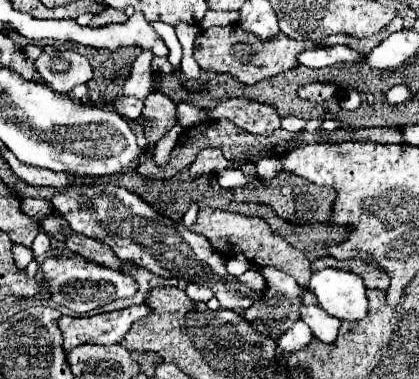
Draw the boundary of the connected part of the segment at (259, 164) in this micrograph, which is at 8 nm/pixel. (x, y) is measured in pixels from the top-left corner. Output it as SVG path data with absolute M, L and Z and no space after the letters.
M264 157L264 159L256 161L254 165L258 169L258 177L266 177L266 179L272 179L282 171L280 159L272 159L272 157Z

